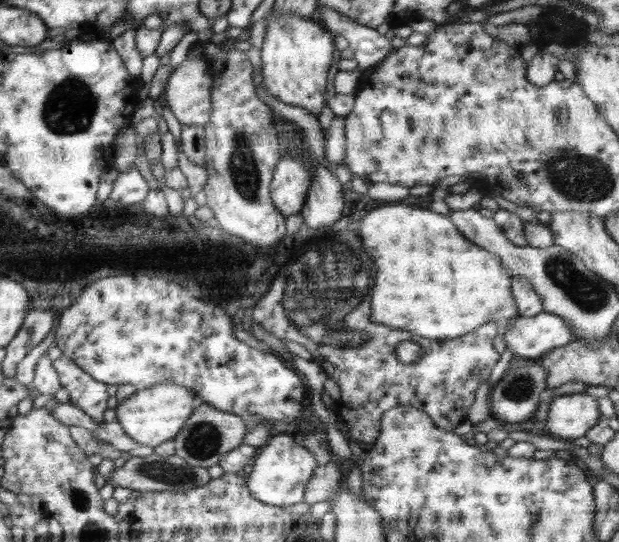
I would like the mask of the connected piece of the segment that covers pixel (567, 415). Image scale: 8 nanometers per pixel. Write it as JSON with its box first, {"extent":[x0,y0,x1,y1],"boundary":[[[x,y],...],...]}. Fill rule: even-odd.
{"extent":[544,392,603,441],"boundary":[[[586,392],[554,397],[544,405],[548,409],[547,433],[569,441],[582,437],[603,416],[598,399]]]}

